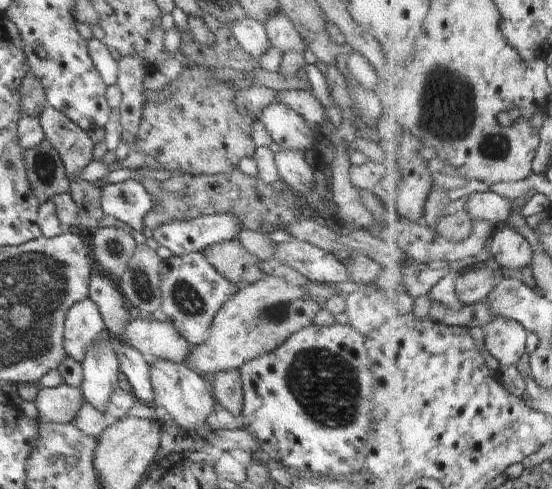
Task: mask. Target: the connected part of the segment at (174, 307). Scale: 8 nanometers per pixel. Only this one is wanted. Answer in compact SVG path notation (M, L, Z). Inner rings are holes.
M190 252L161 260L159 270L161 309L158 316L168 320L190 344L201 346L208 339L216 313L241 287L231 284L220 275L202 252Z

